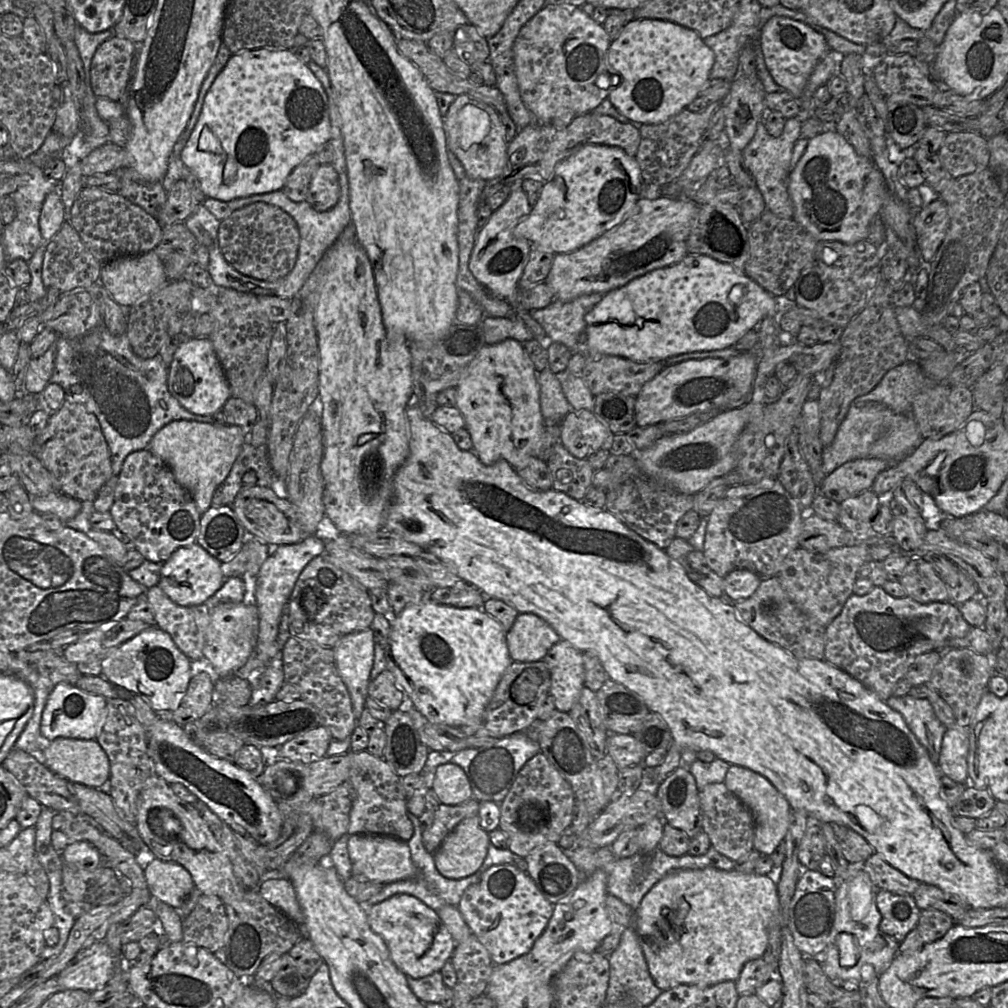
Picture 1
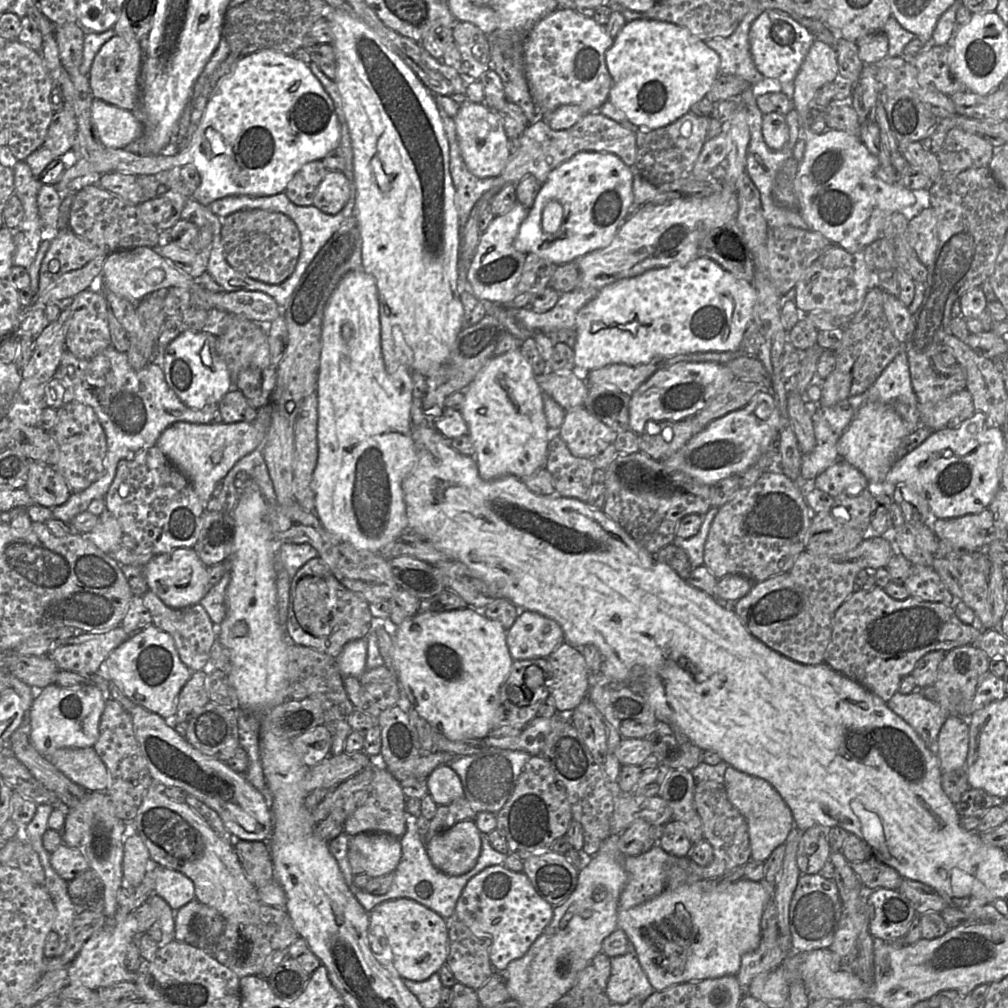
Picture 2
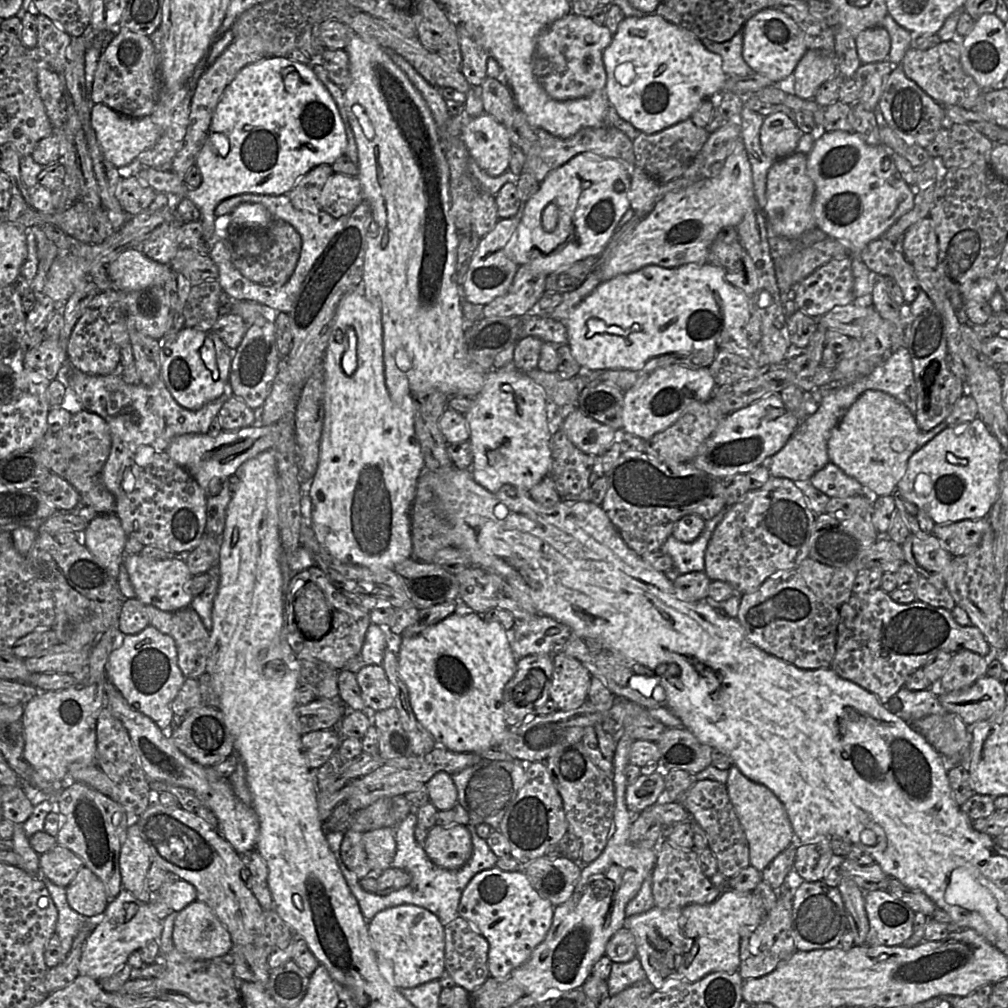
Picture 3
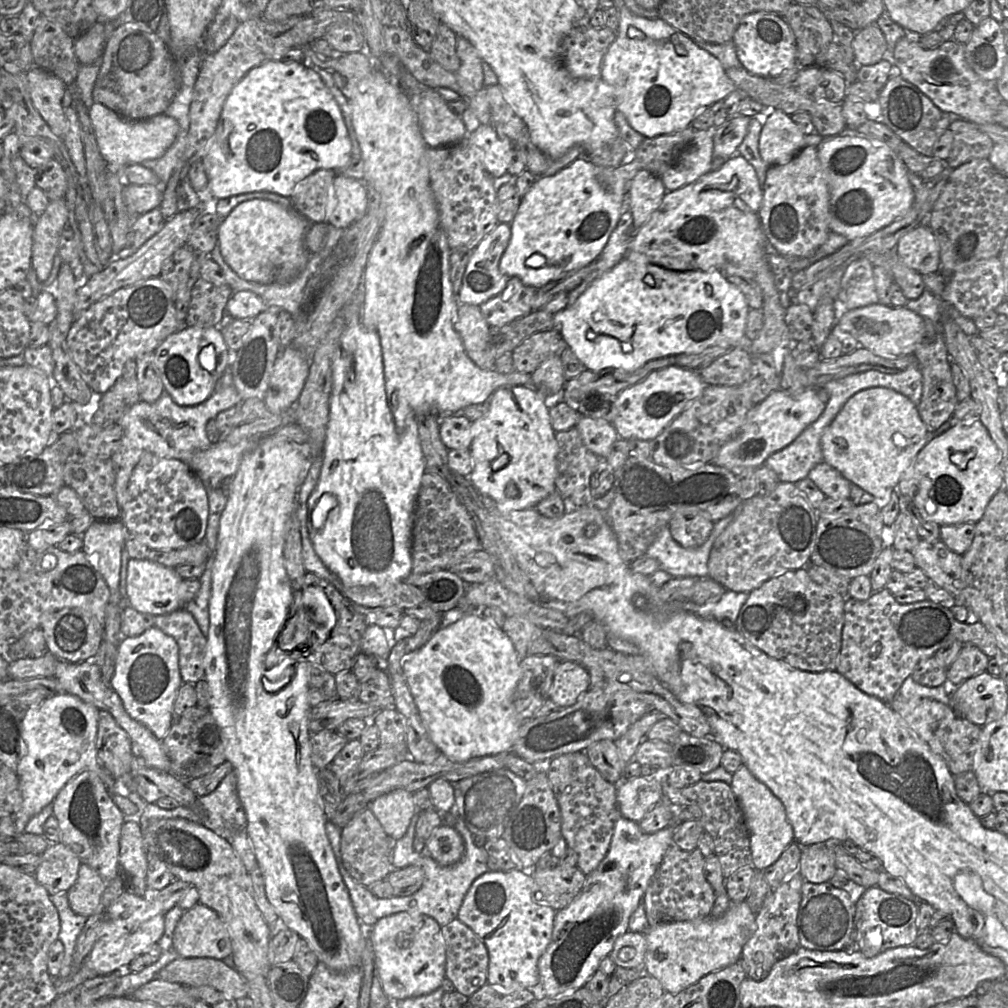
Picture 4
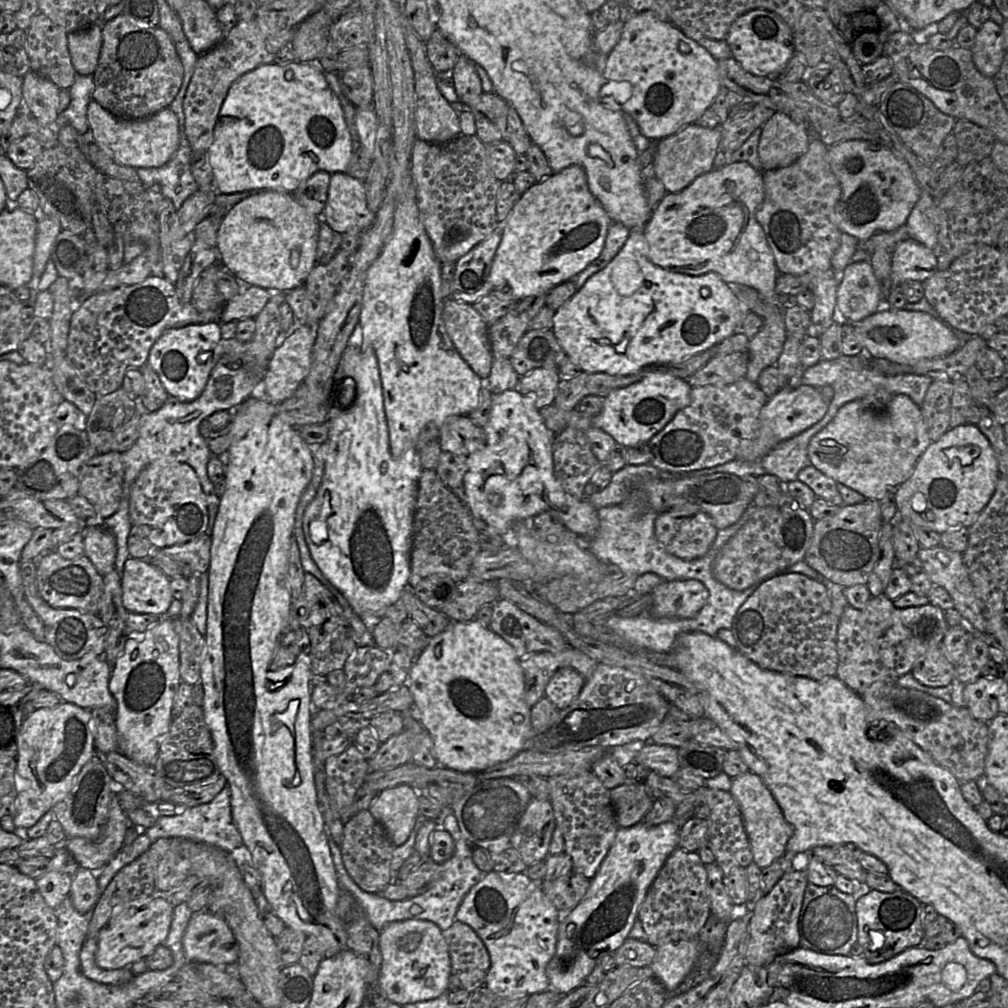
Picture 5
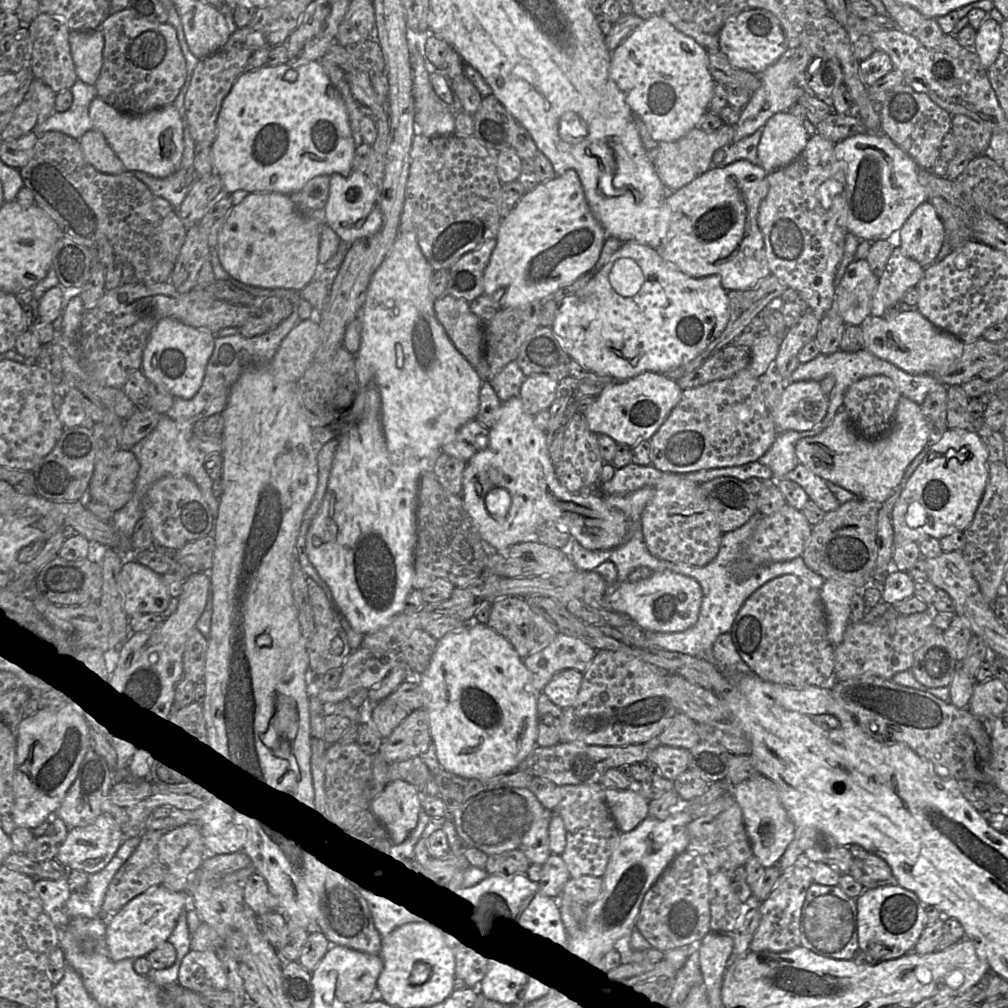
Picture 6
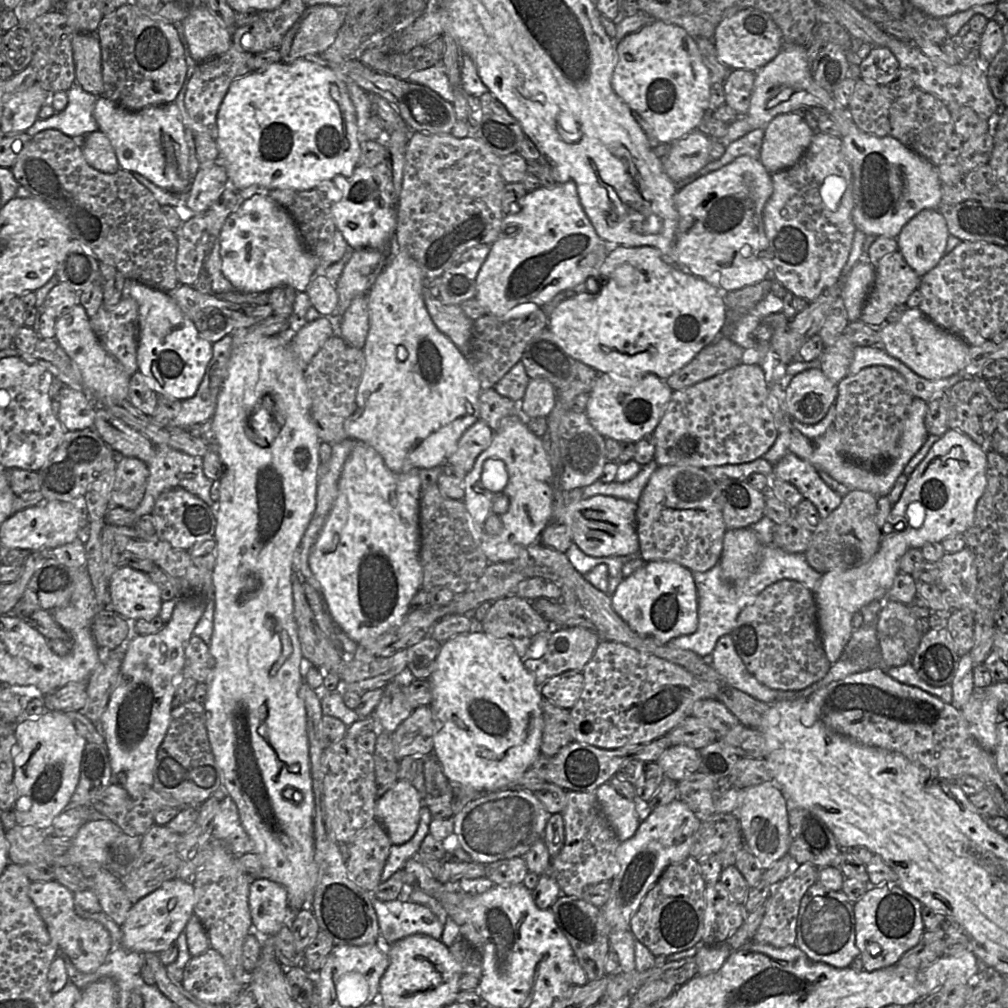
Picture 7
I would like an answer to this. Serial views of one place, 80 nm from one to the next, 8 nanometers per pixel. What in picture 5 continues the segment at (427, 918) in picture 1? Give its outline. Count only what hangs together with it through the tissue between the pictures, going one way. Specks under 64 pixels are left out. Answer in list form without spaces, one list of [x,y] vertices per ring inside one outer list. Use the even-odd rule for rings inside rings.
[[[403,920],[388,923],[379,936],[382,963],[379,984],[392,1003],[408,1003],[435,999],[448,990],[451,961],[442,930],[427,920]]]

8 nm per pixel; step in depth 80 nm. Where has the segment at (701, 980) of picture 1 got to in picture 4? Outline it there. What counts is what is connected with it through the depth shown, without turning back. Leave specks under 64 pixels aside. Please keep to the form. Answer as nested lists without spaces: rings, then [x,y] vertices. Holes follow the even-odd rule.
[[[746,901],[732,903],[719,918],[708,917],[695,921],[659,924],[647,928],[645,931],[647,949],[643,966],[647,975],[656,978],[666,993],[677,994],[695,984],[708,973],[720,970],[740,960],[743,946],[755,930],[756,914],[753,913]]]

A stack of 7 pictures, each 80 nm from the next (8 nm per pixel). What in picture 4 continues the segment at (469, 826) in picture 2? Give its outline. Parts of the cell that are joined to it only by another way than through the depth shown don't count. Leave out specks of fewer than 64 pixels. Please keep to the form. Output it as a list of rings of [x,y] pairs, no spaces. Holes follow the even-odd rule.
[[[442,824],[434,829],[426,841],[425,851],[439,865],[452,866],[462,859],[465,844],[454,827]]]

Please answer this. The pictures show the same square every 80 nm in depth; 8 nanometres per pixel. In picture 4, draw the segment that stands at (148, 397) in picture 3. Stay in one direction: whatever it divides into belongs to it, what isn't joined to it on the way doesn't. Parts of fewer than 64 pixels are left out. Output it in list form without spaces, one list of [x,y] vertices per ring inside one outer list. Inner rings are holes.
[[[228,366],[227,369],[225,370],[225,372],[218,378],[218,380],[216,382],[216,385],[215,385],[215,388],[214,388],[214,391],[211,394],[211,396],[207,400],[205,400],[204,402],[202,402],[202,403],[200,403],[198,405],[195,405],[195,406],[182,406],[182,405],[179,405],[173,400],[171,395],[164,388],[163,393],[161,394],[161,396],[159,397],[159,399],[156,402],[147,403],[147,402],[144,402],[144,401],[140,400],[137,403],[135,403],[128,411],[126,411],[123,414],[123,416],[119,419],[119,421],[117,423],[123,429],[123,436],[122,436],[122,439],[121,439],[121,442],[120,442],[120,445],[119,445],[118,449],[114,452],[114,454],[111,457],[112,462],[114,464],[114,468],[115,468],[115,475],[116,475],[115,493],[116,493],[116,497],[117,497],[117,503],[118,503],[118,506],[120,508],[120,520],[121,520],[121,509],[122,509],[122,507],[125,505],[125,503],[127,501],[127,488],[128,488],[128,485],[129,485],[131,473],[132,473],[133,469],[135,468],[140,455],[144,451],[151,452],[151,453],[153,453],[154,455],[156,455],[158,457],[175,458],[175,459],[182,460],[185,463],[189,463],[192,456],[193,456],[193,454],[195,452],[197,452],[199,450],[207,449],[212,445],[212,443],[209,441],[209,439],[207,437],[207,433],[206,433],[206,425],[207,425],[208,421],[210,419],[215,418],[219,412],[221,412],[223,410],[226,410],[226,409],[229,409],[229,408],[231,408],[231,407],[233,407],[235,405],[239,405],[239,404],[241,404],[242,401],[243,401],[243,399],[240,396],[240,394],[238,393],[238,391],[236,389],[236,386],[234,384],[232,366]]]

